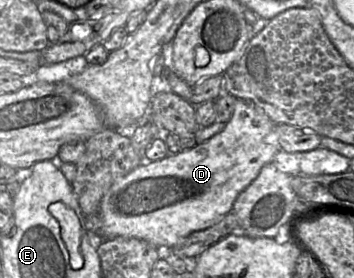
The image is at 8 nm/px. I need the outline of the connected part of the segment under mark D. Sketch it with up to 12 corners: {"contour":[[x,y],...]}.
{"contour":[[238,99],[221,132],[109,188],[102,238],[172,248],[232,212],[275,125]]}

